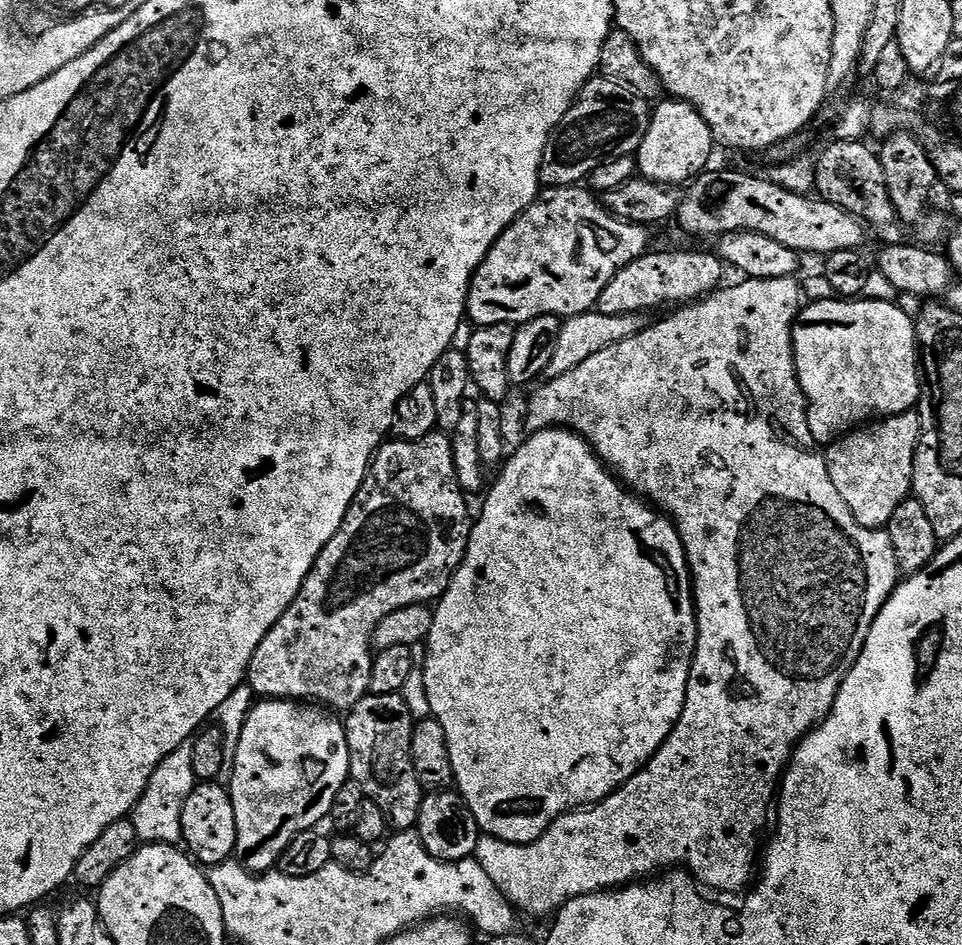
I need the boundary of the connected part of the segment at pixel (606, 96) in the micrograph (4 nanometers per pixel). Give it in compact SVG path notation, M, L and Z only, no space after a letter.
M597 74L588 81L588 85L582 89L572 109L562 118L551 138L548 139L546 150L542 154L542 166L540 167L540 183L544 188L570 188L587 181L588 176L602 162L610 162L614 158L631 156L642 146L642 138L646 138L646 130L650 130L653 105L646 98L642 98L628 84L621 80L613 80L612 77Z

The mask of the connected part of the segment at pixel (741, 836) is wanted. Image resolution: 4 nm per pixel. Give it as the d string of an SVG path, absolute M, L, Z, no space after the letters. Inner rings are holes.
M790 276L773 280L744 278L741 281L741 284L729 283L699 302L677 307L673 316L668 316L657 324L656 321L649 323L648 327L634 334L634 338L606 346L606 350L598 350L598 354L586 358L582 366L574 366L574 370L566 374L551 377L555 384L586 384L586 388L578 388L580 392L586 392L582 400L588 402L584 406L584 439L633 493L647 498L657 509L667 513L680 532L688 555L688 567L692 570L696 601L696 655L692 658L688 679L690 691L680 720L674 726L670 738L666 738L664 745L652 755L652 759L638 774L634 774L634 778L625 782L617 792L610 793L605 800L559 816L548 827L546 834L542 834L542 838L529 844L508 844L493 836L481 835L475 859L480 861L502 894L521 913L551 917L564 907L567 900L576 896L622 888L625 884L640 882L681 866L691 872L705 889L717 888L720 892L736 892L744 887L747 889L753 883L758 868L756 843L760 840L760 831L767 824L769 827L768 807L771 804L773 807L788 761L800 741L830 714L842 682L850 674L854 662L858 662L866 646L870 626L874 626L880 607L896 589L898 569L890 534L886 530L867 528L857 522L854 514L850 514L850 506L842 502L842 494L838 494L834 482L830 482L828 463L823 455L819 451L816 453L808 449L814 444L808 425L808 399L804 397L800 379L796 377L796 359L792 353L792 325L802 307L801 281ZM640 368L644 368L644 374L648 374L648 382L630 380L630 372L640 372Z

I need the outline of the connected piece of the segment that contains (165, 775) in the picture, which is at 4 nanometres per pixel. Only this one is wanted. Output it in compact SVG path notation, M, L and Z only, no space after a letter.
M182 747L174 754L170 754L162 764L157 766L142 798L130 813L131 822L138 830L144 844L176 846L185 839L183 810L188 796L195 790L197 783L196 761L187 747Z

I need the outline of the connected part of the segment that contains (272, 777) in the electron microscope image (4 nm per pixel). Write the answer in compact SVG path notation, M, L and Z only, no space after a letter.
M264 698L253 703L242 738L234 748L236 781L230 784L237 816L236 852L252 852L253 869L275 869L278 854L292 838L301 830L315 829L316 820L323 816L325 819L326 814L331 813L332 797L338 794L341 783L349 779L348 733L345 725L341 721L339 724L331 715L335 716L323 707L309 706L298 700Z

